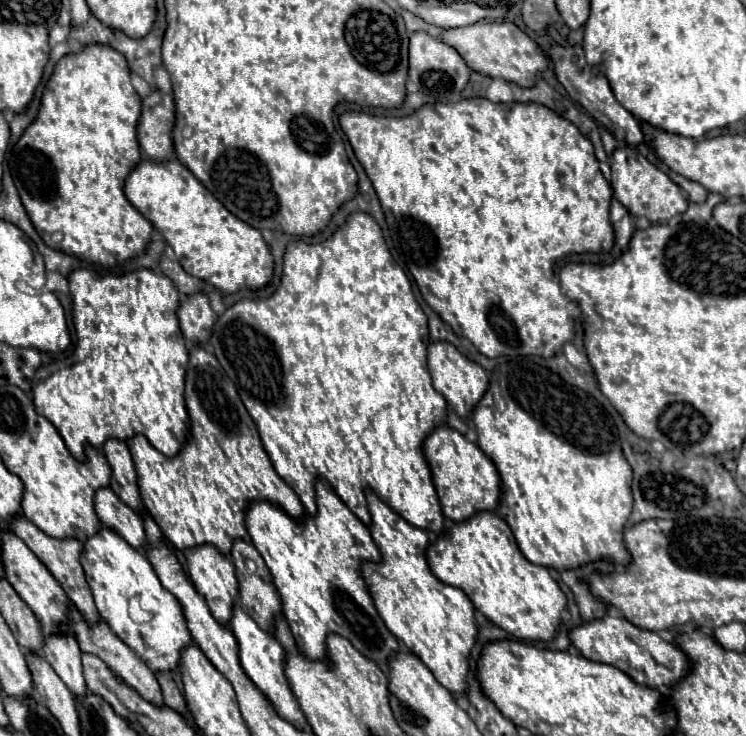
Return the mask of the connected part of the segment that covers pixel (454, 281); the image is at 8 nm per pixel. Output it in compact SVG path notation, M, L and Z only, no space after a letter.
M475 97L475 99L461 99L457 103L437 103L437 105L423 105L419 111L415 111L409 117L375 117L367 113L345 113L343 119L343 131L359 159L359 163L365 167L367 177L371 179L381 207L385 211L385 219L391 231L391 239L397 251L405 255L405 265L409 273L413 275L423 299L427 305L437 311L437 315L451 325L457 335L467 337L473 341L473 345L487 355L489 359L507 355L507 357L553 357L561 353L561 347L575 337L575 323L583 317L577 303L571 301L559 287L559 281L555 277L555 265L571 255L571 253L607 253L613 249L615 235L613 225L609 221L609 205L611 205L611 185L599 171L599 161L593 153L593 145L589 139L585 139L571 121L551 113L551 109L537 105L537 103L491 103L489 99Z

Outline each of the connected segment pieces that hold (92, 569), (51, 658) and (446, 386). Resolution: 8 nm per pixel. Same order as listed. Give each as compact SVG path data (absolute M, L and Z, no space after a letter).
M101 529L99 535L85 541L81 563L99 615L111 631L133 649L153 673L177 671L181 651L193 645L193 637L187 629L181 603L161 585L149 559L127 545L117 533L111 533L111 529Z
M65 635L45 637L43 655L45 655L45 661L61 677L61 681L71 689L71 693L77 697L85 697L87 685L81 671L81 649L77 641Z
M437 341L429 345L429 371L433 377L433 387L437 393L441 393L447 399L447 405L461 417L469 419L473 413L473 407L481 401L489 387L489 377L485 375L483 367L467 359L463 353L459 353L451 343Z

